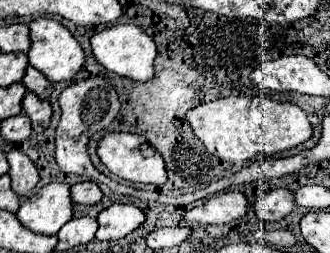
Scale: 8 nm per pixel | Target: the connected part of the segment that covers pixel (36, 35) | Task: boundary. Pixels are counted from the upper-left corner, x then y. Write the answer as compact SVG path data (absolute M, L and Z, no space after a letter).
M39 17L29 23L29 37L31 37L31 47L29 47L29 65L41 71L51 83L59 81L69 81L77 75L77 71L85 63L85 53L81 45L73 39L69 29L65 29L59 21L49 19L49 17Z

